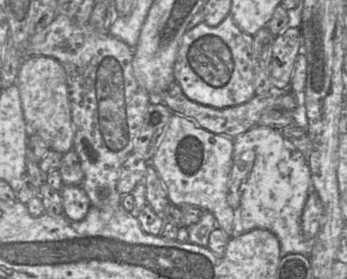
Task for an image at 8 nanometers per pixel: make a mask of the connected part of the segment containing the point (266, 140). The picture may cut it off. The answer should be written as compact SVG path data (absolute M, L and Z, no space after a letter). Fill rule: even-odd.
M260 125L233 139L233 161L247 150L255 152L255 161L236 210L239 232L267 229L280 243L281 258L291 253L310 256L314 240L305 240L301 233L301 216L312 186L305 157L283 137L280 130Z

